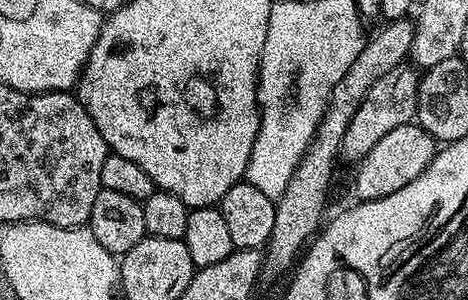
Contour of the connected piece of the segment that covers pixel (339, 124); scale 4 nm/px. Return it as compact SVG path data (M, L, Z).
M412 17L381 24L385 26L379 27L374 34L372 31L366 37L359 56L355 56L351 68L343 72L343 80L335 84L323 120L307 152L303 152L303 160L299 160L299 168L295 168L295 176L291 176L291 184L287 184L287 192L283 192L283 196L276 199L275 228L271 228L269 241L263 247L263 274L266 279L277 278L285 273L288 275L294 269L298 259L302 257L307 243L318 231L322 221L321 212L329 194L329 177L333 174L333 165L339 162L343 135L347 133L347 124L351 124L351 116L355 116L355 112L368 96L371 84L375 84L379 76L391 72L391 68L402 65L409 58L411 40L415 40L413 24Z

